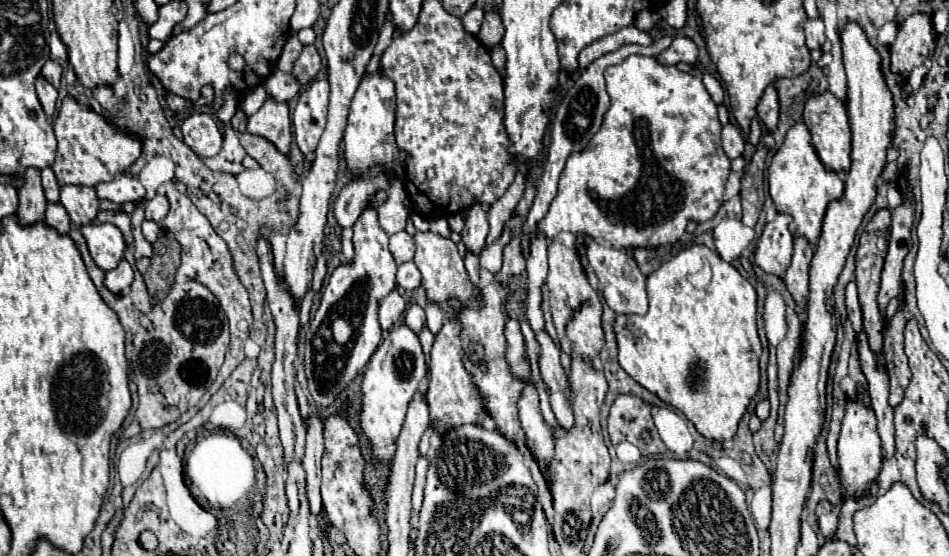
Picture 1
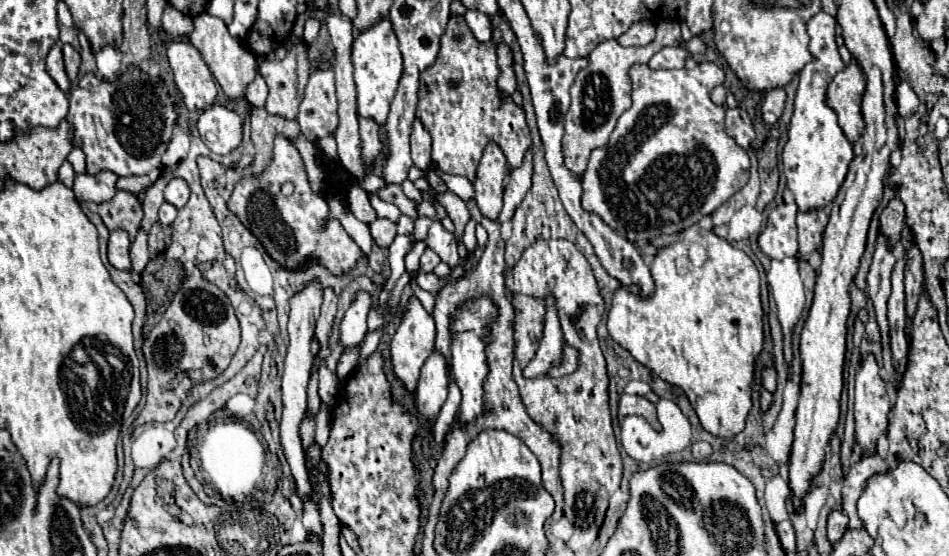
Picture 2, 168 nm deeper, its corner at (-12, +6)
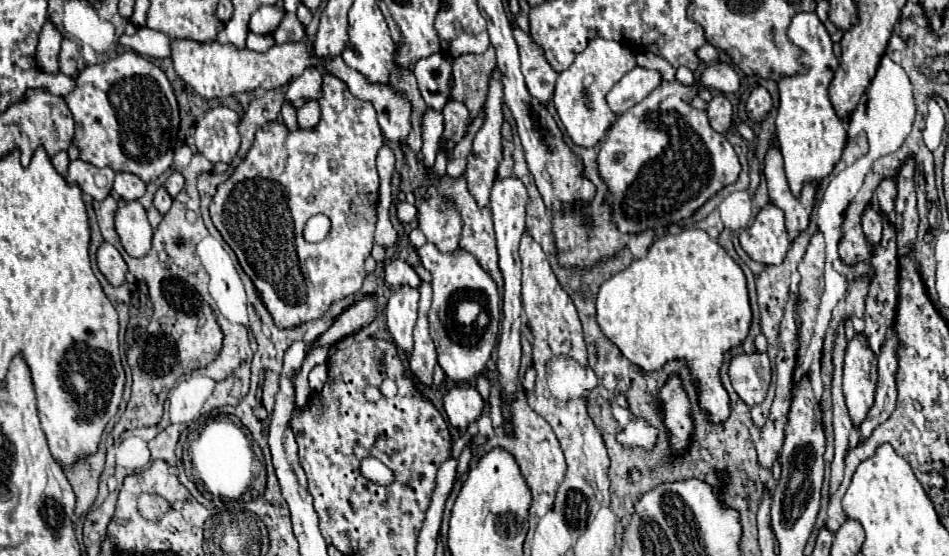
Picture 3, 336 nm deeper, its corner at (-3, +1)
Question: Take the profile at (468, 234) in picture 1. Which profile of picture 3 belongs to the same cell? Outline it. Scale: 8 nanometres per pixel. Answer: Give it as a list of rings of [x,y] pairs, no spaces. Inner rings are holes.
[[[495,70],[493,76],[491,76],[491,82],[489,82],[489,92],[487,92],[487,102],[485,102],[485,124],[473,140],[473,150],[467,158],[467,170],[465,170],[467,188],[469,188],[471,196],[475,198],[479,208],[485,208],[489,204],[491,186],[495,182],[497,166],[501,162],[501,122],[503,122],[501,106],[503,106],[503,84],[501,84],[501,78],[499,78],[499,70]]]

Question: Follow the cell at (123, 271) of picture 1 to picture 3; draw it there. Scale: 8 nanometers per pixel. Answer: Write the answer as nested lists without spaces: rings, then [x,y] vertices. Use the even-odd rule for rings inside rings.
[[[137,200],[121,204],[121,208],[115,214],[115,230],[129,256],[141,258],[151,250],[153,230],[147,222],[143,206]]]

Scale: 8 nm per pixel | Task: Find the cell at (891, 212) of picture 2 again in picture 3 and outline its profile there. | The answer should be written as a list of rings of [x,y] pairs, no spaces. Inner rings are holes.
[[[895,178],[891,180],[883,180],[875,192],[875,200],[879,206],[881,214],[891,214],[891,210],[895,210],[895,194],[897,194],[897,184]]]

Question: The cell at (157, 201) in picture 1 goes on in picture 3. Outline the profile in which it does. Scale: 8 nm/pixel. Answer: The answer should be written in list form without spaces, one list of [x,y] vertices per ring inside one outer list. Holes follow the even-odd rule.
[[[175,170],[169,178],[167,178],[167,182],[163,184],[163,188],[167,190],[167,194],[171,196],[171,198],[175,198],[179,192],[181,192],[181,188],[183,188],[183,176],[181,176],[181,172],[179,170]]]

